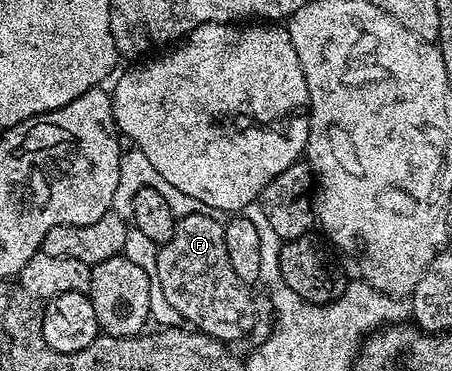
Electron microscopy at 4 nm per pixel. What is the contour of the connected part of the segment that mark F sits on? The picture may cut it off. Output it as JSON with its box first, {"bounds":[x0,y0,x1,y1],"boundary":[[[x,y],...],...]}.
{"bounds":[153,214,254,342],"boundary":[[[199,214],[184,216],[177,221],[172,238],[167,244],[157,249],[158,257],[154,260],[153,275],[156,277],[156,288],[162,291],[166,304],[174,312],[179,312],[187,320],[191,329],[215,336],[223,342],[242,340],[254,328],[254,296],[247,285],[232,270],[226,245],[226,226],[220,219],[213,220],[213,215]]]}

